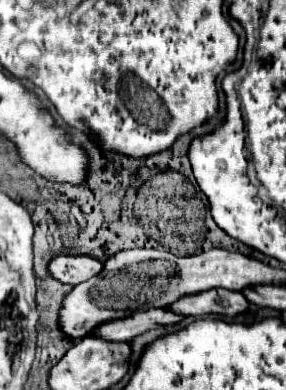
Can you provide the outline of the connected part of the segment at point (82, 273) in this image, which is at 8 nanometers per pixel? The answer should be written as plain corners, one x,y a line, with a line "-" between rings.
57,256
51,260
49,270
59,282
77,286
79,282
87,282
99,274
99,270
103,270
103,262
91,256

